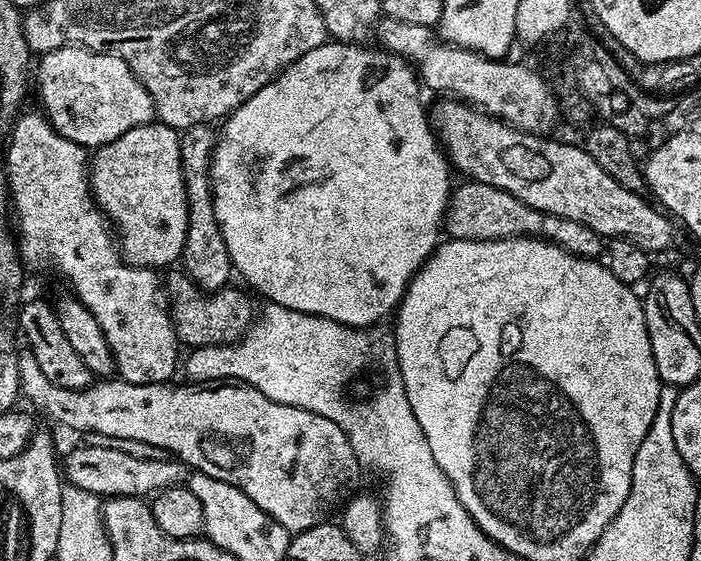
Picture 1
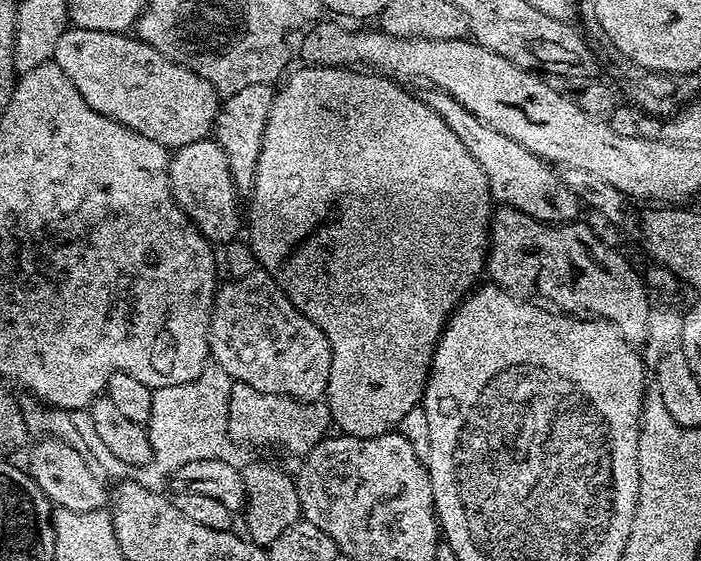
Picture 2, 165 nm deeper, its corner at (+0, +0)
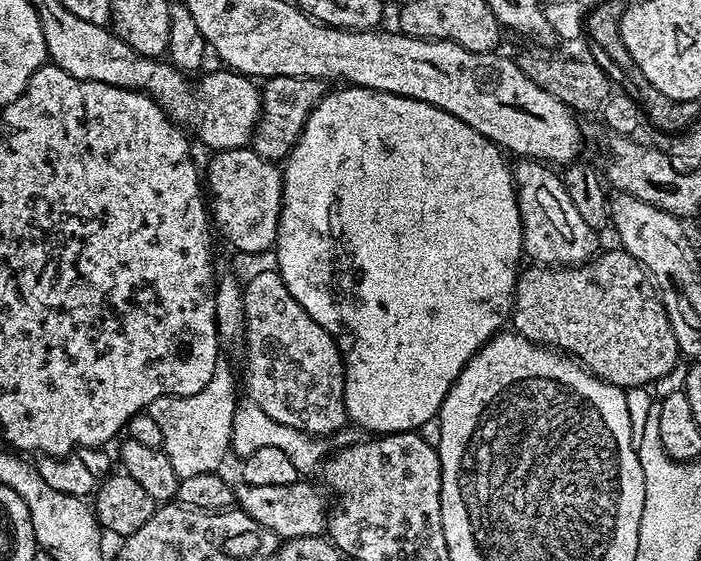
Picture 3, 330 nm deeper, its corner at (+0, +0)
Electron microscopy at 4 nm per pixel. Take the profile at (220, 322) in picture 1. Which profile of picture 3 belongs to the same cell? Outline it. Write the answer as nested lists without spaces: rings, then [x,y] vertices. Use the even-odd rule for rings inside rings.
[[[269,270],[252,276],[243,285],[244,290],[244,339],[242,347],[248,351],[248,369],[242,384],[248,387],[247,399],[257,404],[282,426],[295,432],[308,433],[311,437],[329,438],[349,423],[344,405],[344,357],[336,340],[306,314],[306,310],[286,290],[279,272]]]

